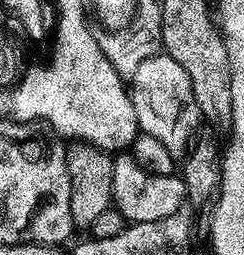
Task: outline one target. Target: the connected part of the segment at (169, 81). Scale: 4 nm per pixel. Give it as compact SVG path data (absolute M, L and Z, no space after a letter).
M165 53L148 57L148 61L140 61L140 66L129 76L128 90L132 109L136 109L139 132L156 137L175 157L185 156L203 117L197 108L188 73L182 66Z

